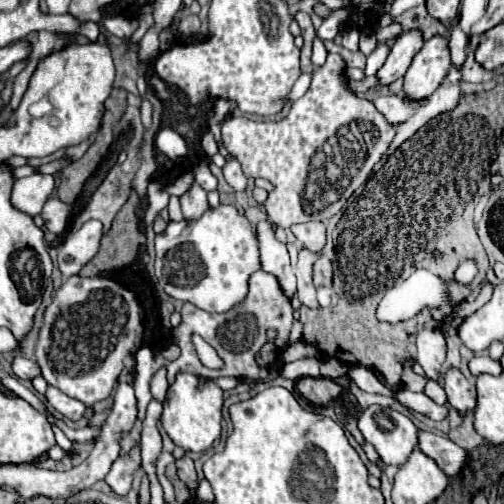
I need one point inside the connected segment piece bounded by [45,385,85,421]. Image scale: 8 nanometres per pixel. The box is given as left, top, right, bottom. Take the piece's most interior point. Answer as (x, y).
(68, 407)

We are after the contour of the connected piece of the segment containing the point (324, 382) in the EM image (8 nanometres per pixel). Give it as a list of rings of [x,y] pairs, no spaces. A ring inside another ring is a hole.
[[[303,377],[299,379],[299,391],[313,405],[327,405],[331,399],[335,399],[341,393],[341,387],[331,379]]]

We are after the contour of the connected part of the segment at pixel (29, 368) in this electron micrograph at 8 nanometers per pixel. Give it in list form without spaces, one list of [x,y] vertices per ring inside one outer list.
[[[17,353],[15,357],[13,357],[13,363],[11,363],[11,367],[13,367],[13,371],[15,371],[15,375],[19,377],[19,379],[25,379],[25,381],[31,381],[33,377],[37,377],[41,371],[39,371],[39,365],[35,363],[35,361],[29,361],[25,355],[21,355],[21,353]]]

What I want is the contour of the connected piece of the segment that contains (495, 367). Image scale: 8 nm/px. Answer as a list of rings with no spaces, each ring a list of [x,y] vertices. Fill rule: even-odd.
[[[475,355],[469,361],[469,371],[473,377],[481,375],[481,373],[489,373],[489,375],[499,375],[501,373],[501,365],[493,359],[489,359],[487,355]]]

